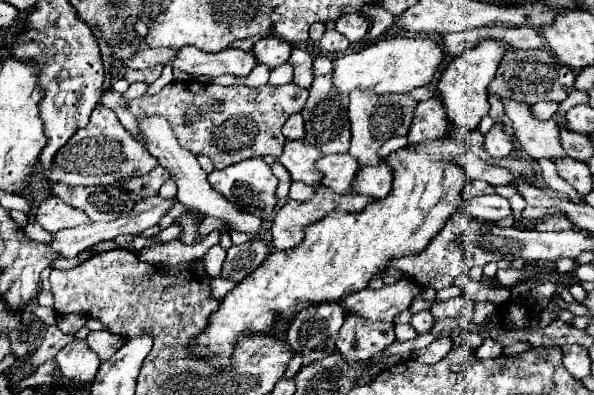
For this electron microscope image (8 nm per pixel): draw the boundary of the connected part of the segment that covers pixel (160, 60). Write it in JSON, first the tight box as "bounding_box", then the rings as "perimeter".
{"bounding_box":[128,48,174,70],"perimeter":[[[144,48],[144,50],[134,52],[132,58],[128,58],[128,68],[144,70],[144,68],[150,68],[150,66],[156,66],[156,64],[166,66],[172,56],[174,56],[172,48]]]}

